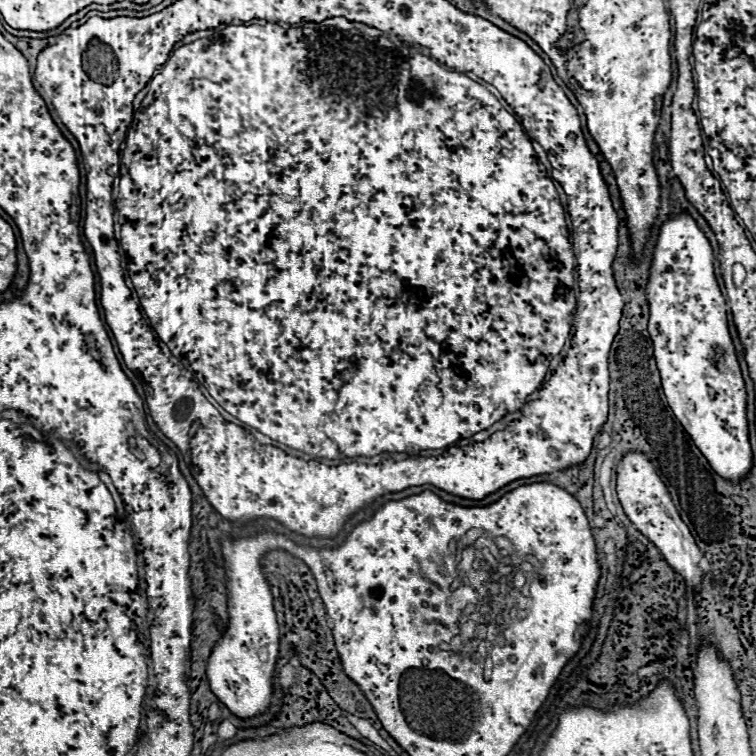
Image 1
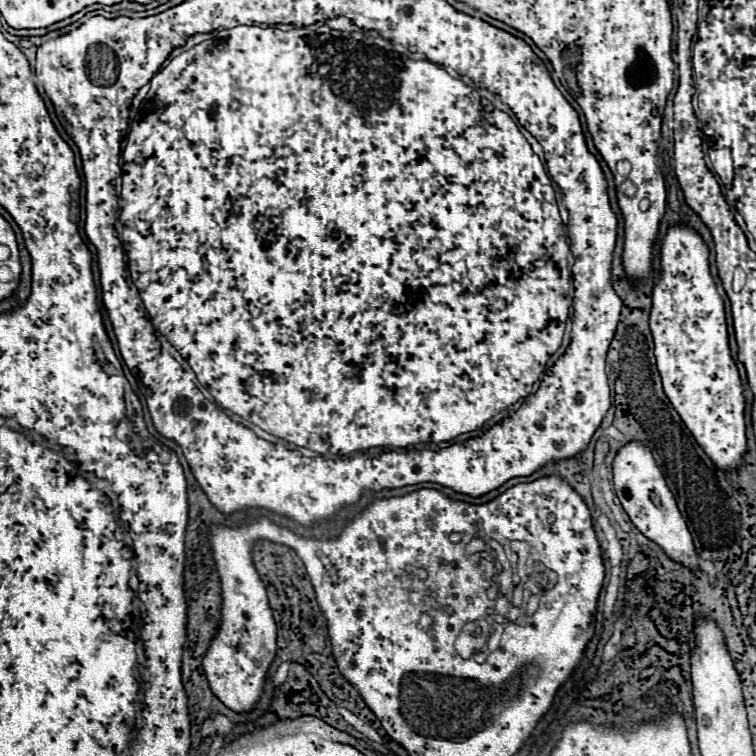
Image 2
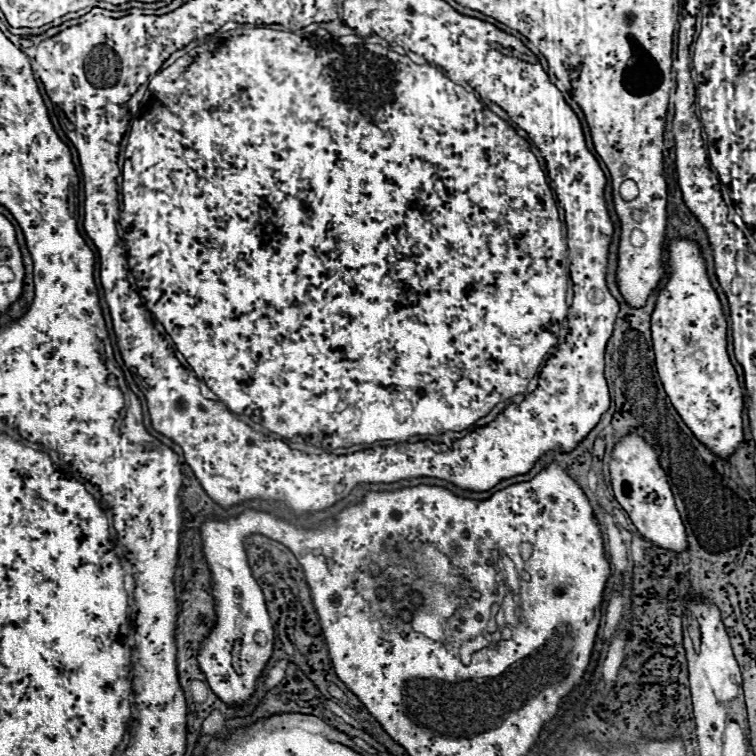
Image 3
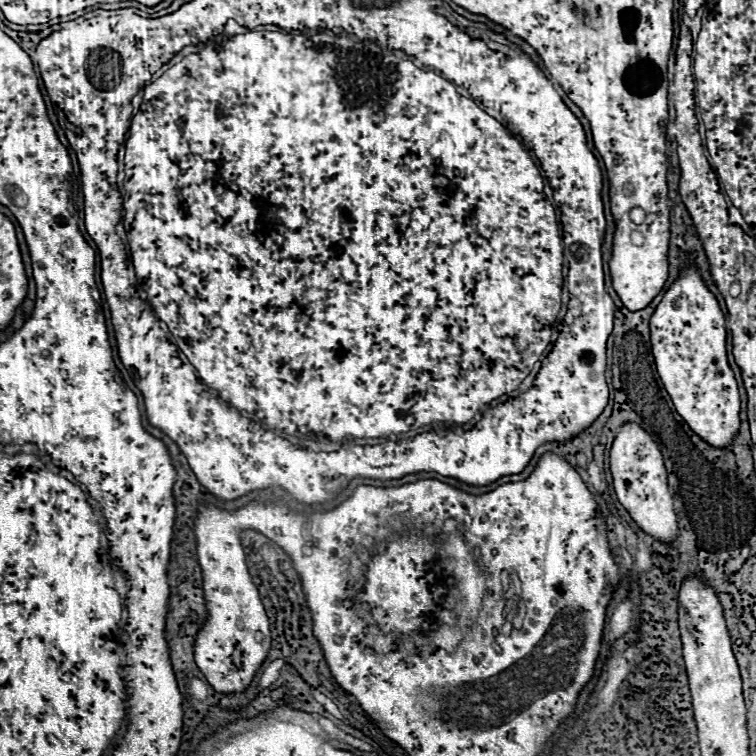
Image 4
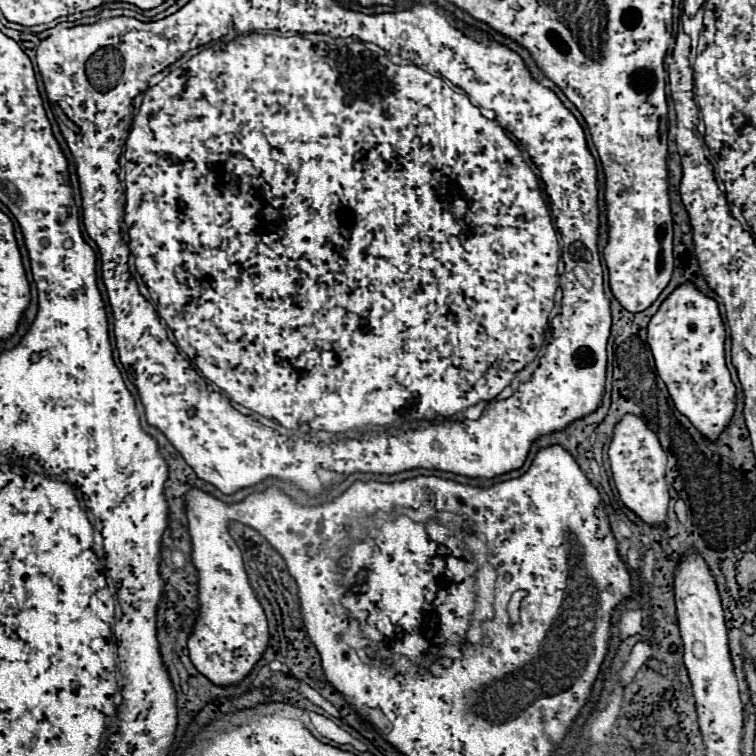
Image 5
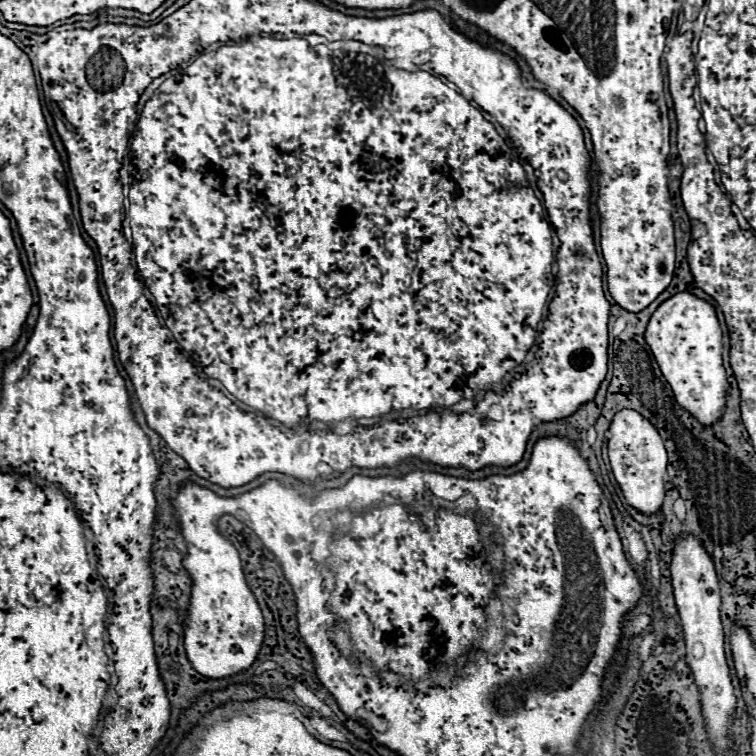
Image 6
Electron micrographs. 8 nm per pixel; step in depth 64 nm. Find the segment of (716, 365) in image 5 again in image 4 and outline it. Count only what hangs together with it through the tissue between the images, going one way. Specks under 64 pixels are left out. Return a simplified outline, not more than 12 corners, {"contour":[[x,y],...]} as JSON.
{"contour":[[696,264],[650,318],[656,370],[714,448],[740,428],[726,322]]}

